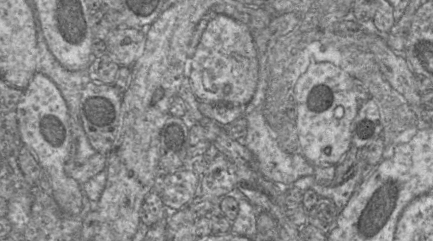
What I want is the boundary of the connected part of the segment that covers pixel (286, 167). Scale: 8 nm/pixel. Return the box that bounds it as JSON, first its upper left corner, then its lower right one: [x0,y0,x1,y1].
[242,27,314,186]

